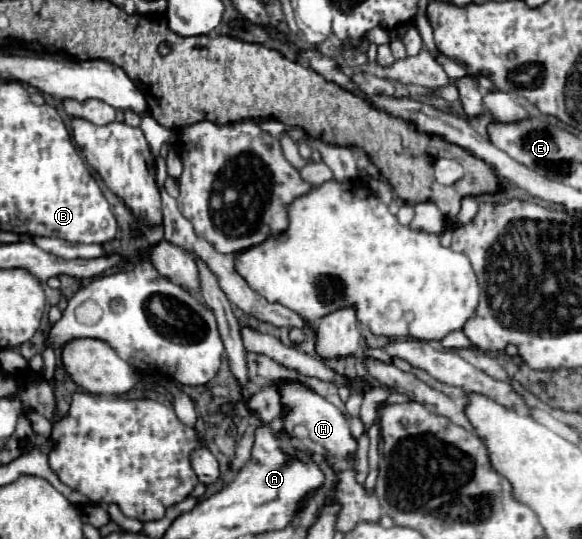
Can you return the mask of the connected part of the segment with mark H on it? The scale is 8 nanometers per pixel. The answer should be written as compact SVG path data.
M300 381L280 383L278 393L282 393L282 421L288 435L300 437L298 441L302 445L322 455L324 459L348 459L348 455L356 453L358 443L352 439L348 419L338 407L334 407L330 401L326 401Z

